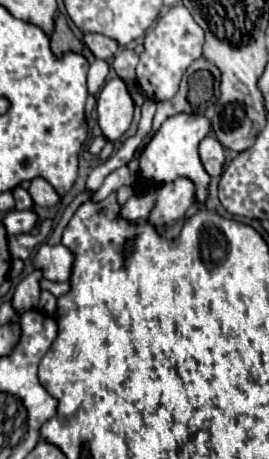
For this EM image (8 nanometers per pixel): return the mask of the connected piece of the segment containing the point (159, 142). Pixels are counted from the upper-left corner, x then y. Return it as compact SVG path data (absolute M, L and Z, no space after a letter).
M177 113L169 119L163 121L161 129L153 135L149 145L143 149L139 163L141 163L141 179L145 185L161 185L161 183L171 183L177 177L189 177L197 185L197 195L195 199L199 205L205 203L207 197L207 185L209 185L209 175L203 169L203 163L199 159L199 143L203 137L211 133L211 123L203 113Z

